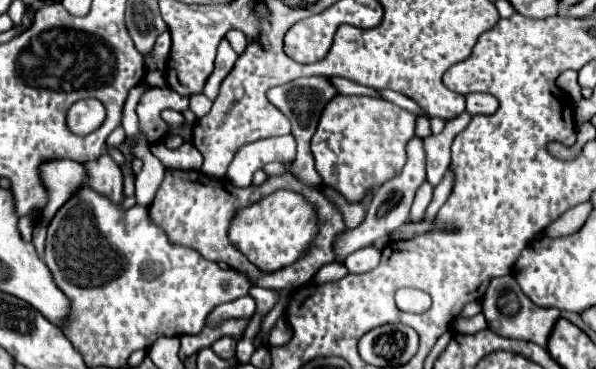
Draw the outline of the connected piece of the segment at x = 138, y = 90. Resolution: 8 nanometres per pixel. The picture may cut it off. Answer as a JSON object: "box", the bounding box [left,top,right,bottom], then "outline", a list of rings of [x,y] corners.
{"box":[122,87,146,139],"outline":[[[134,87],[130,89],[128,93],[128,99],[126,99],[126,105],[124,105],[124,111],[122,111],[122,127],[126,129],[126,135],[136,139],[136,135],[140,135],[138,131],[138,119],[136,119],[136,105],[138,105],[138,99],[140,95],[146,91],[146,87]]]}

